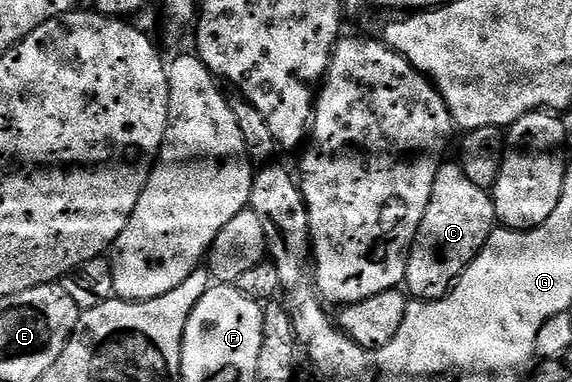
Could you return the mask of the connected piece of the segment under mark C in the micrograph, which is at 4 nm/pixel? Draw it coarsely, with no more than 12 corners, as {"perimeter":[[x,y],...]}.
{"perimeter":[[442,163],[409,247],[408,295],[446,296],[496,224],[492,195]]}

